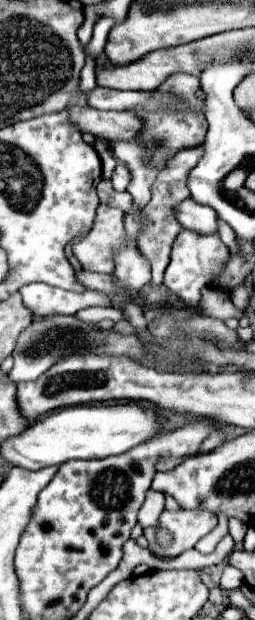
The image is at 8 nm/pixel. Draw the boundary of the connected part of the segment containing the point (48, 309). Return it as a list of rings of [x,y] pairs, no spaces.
[[[27,284],[19,290],[23,304],[33,312],[33,320],[41,320],[53,314],[75,314],[81,308],[93,304],[109,304],[111,298],[103,292],[87,290],[83,294],[69,292],[63,288],[53,288],[49,284]]]

